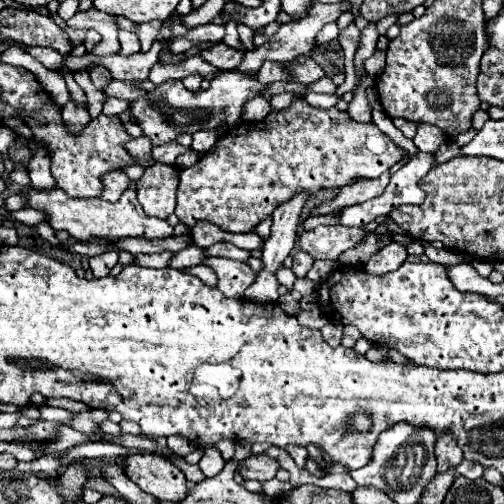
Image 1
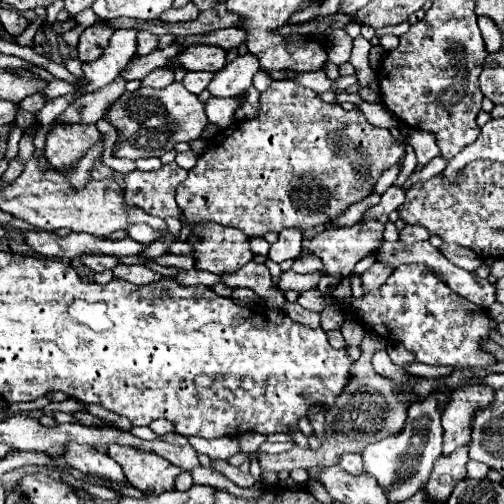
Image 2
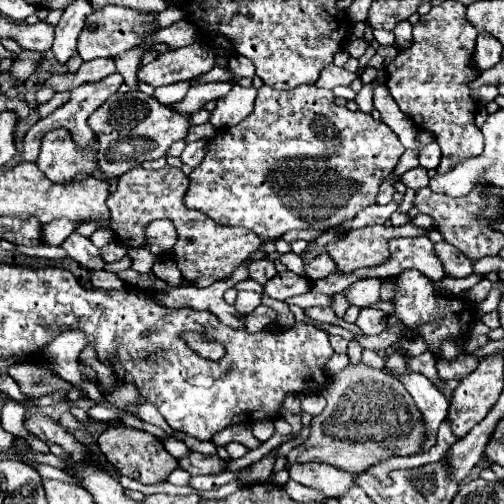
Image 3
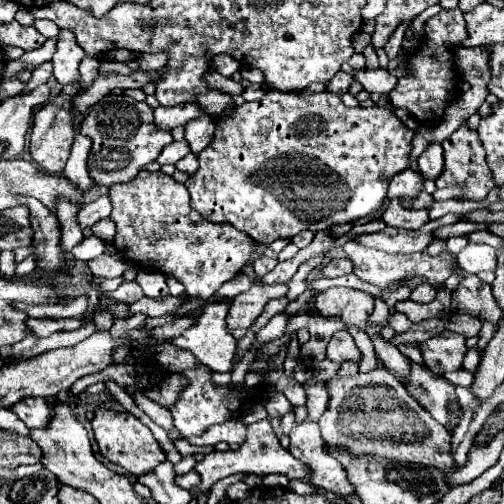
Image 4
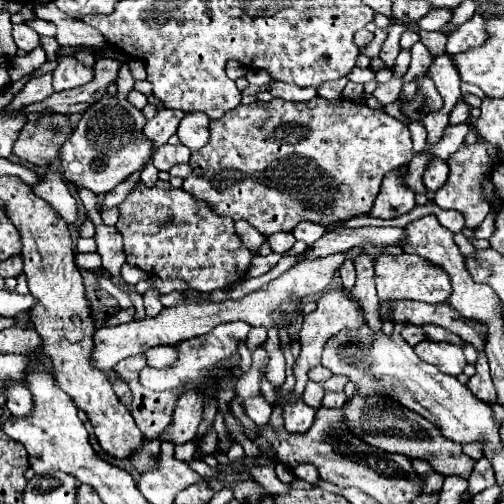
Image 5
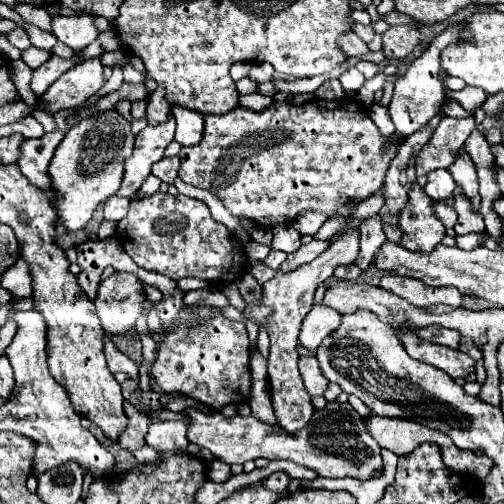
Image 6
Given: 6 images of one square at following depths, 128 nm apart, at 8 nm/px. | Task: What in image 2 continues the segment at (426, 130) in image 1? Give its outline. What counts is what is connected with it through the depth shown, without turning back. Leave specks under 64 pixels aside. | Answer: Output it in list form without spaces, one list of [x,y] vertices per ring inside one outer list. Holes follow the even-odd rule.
[[[412,130],[408,142],[414,146],[416,150],[416,158],[418,164],[426,164],[430,162],[434,156],[440,154],[440,148],[436,146],[436,138],[432,136],[432,132],[424,132],[424,130]]]

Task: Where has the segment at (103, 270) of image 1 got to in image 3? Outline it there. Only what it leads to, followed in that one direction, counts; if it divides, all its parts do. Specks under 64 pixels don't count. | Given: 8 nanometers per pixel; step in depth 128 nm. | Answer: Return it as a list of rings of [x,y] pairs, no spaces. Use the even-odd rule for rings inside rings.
[[[70,234],[68,240],[64,240],[62,248],[66,250],[66,254],[76,260],[78,264],[82,264],[86,270],[100,270],[106,266],[100,248],[96,248],[90,238],[84,238],[80,234]]]

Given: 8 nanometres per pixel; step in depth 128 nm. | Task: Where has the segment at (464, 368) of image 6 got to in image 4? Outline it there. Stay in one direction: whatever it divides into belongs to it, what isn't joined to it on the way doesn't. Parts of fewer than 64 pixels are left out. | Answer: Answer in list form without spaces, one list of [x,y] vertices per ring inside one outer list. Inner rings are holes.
[[[444,330],[440,336],[434,336],[420,344],[420,352],[434,374],[458,370],[462,366],[466,350],[466,338],[452,330]]]

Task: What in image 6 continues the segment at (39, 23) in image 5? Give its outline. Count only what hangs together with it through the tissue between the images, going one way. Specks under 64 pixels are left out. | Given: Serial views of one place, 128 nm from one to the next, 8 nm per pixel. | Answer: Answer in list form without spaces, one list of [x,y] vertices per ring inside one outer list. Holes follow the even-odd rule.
[[[80,14],[74,18],[68,18],[68,16],[54,18],[51,29],[58,41],[65,43],[73,50],[82,50],[98,36],[98,30],[92,24],[92,14]]]

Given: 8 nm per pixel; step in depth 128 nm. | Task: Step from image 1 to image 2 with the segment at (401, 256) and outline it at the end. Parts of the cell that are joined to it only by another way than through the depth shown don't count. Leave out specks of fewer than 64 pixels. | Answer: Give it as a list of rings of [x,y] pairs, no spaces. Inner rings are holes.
[[[374,264],[372,268],[368,268],[364,274],[362,274],[362,284],[364,284],[364,290],[376,290],[380,288],[386,278],[392,274],[394,268],[388,268],[386,264]]]

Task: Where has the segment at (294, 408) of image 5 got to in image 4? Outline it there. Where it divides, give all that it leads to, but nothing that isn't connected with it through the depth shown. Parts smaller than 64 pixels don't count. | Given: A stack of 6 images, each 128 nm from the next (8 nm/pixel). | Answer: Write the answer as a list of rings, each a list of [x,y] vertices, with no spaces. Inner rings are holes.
[[[302,422],[300,426],[294,426],[290,432],[290,450],[294,458],[302,460],[312,468],[312,484],[332,490],[334,494],[348,498],[356,494],[352,484],[348,484],[344,468],[340,468],[340,462],[332,456],[328,456],[328,450],[324,446],[324,440],[320,436],[320,428],[316,422]]]

